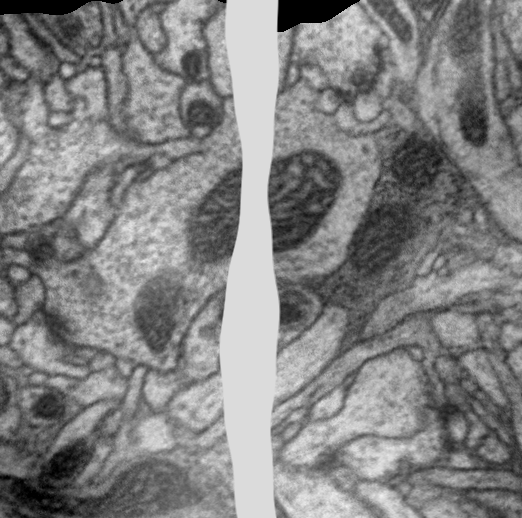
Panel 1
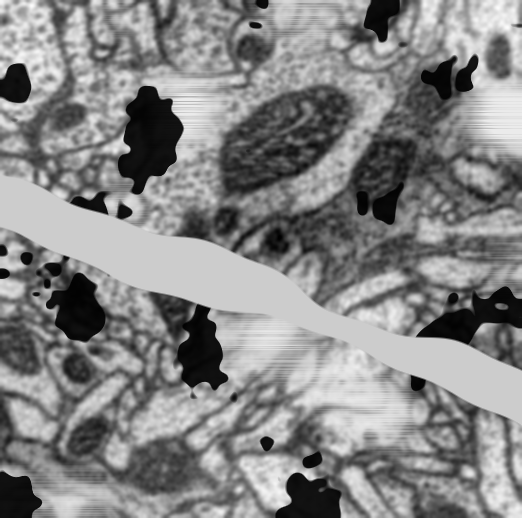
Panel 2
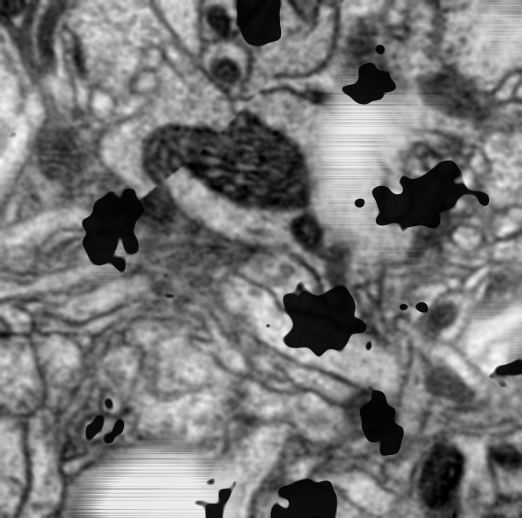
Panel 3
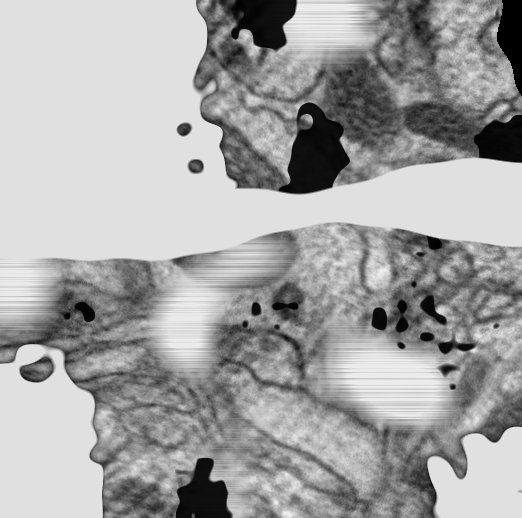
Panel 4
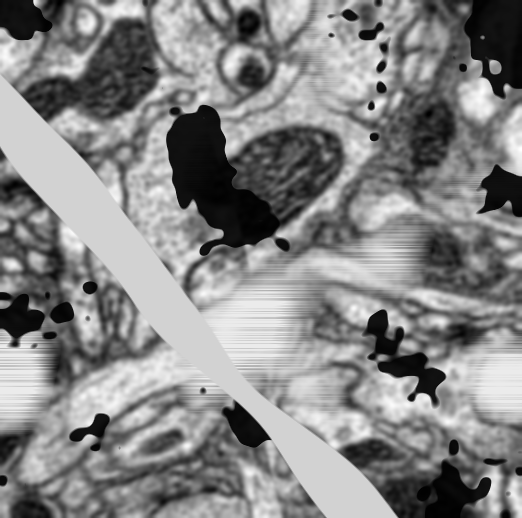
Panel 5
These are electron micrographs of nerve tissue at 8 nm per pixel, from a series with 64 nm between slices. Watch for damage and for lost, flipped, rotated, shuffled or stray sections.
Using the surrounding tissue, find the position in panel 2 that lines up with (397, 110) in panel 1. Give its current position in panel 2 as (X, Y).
(419, 41)

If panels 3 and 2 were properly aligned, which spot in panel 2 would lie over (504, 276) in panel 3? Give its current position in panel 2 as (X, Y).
(16, 337)

